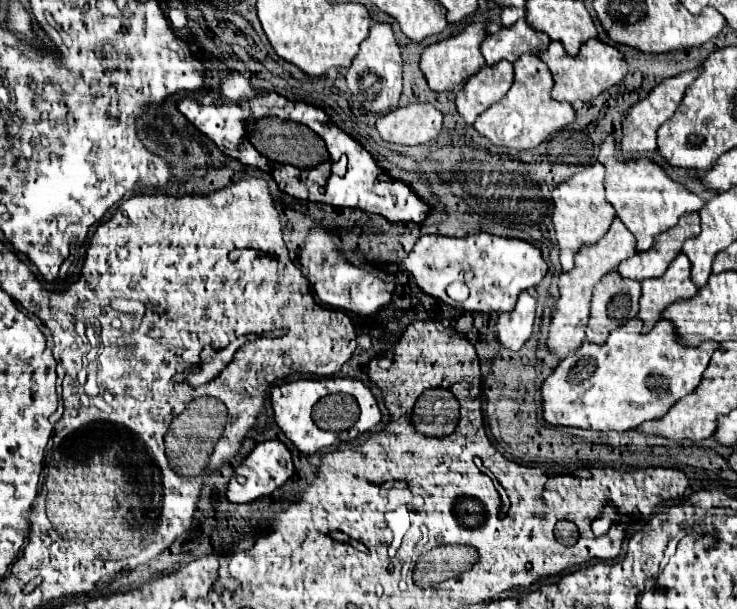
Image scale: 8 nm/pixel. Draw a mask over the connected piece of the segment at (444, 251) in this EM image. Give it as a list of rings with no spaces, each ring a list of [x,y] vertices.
[[[478,232],[464,238],[424,234],[418,238],[414,250],[406,260],[388,266],[388,270],[402,268],[410,272],[422,292],[454,306],[454,300],[446,294],[446,286],[454,280],[462,280],[470,288],[468,300],[460,302],[460,308],[470,312],[510,312],[522,290],[536,286],[546,276],[546,262],[542,250],[532,242],[520,238],[504,238],[486,232]]]

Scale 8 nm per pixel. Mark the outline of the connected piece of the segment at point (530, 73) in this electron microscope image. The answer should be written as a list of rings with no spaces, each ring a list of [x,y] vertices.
[[[522,54],[514,62],[514,84],[510,92],[494,106],[490,106],[478,120],[474,122],[474,128],[486,136],[492,144],[508,146],[516,150],[530,150],[542,144],[554,130],[564,128],[566,124],[574,122],[576,112],[572,104],[568,102],[556,102],[550,92],[554,86],[554,80],[550,76],[550,70],[546,64],[534,56],[534,54]]]

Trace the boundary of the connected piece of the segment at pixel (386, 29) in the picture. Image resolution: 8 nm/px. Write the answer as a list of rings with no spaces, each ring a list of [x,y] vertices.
[[[374,22],[370,26],[370,34],[360,44],[360,52],[356,54],[354,62],[346,72],[346,82],[350,92],[358,98],[358,102],[370,112],[382,114],[398,106],[400,92],[402,92],[402,54],[390,24]]]

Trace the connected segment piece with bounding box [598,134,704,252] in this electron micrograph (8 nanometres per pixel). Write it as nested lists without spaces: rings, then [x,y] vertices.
[[[608,134],[606,142],[600,148],[598,160],[606,166],[606,184],[608,184],[606,198],[616,208],[616,216],[636,236],[636,244],[638,244],[640,252],[650,248],[654,244],[656,236],[674,228],[674,224],[678,222],[678,218],[682,214],[696,212],[704,206],[704,200],[698,194],[694,194],[688,188],[684,188],[682,184],[674,182],[666,174],[666,170],[660,164],[652,162],[650,158],[624,160],[614,134]]]

